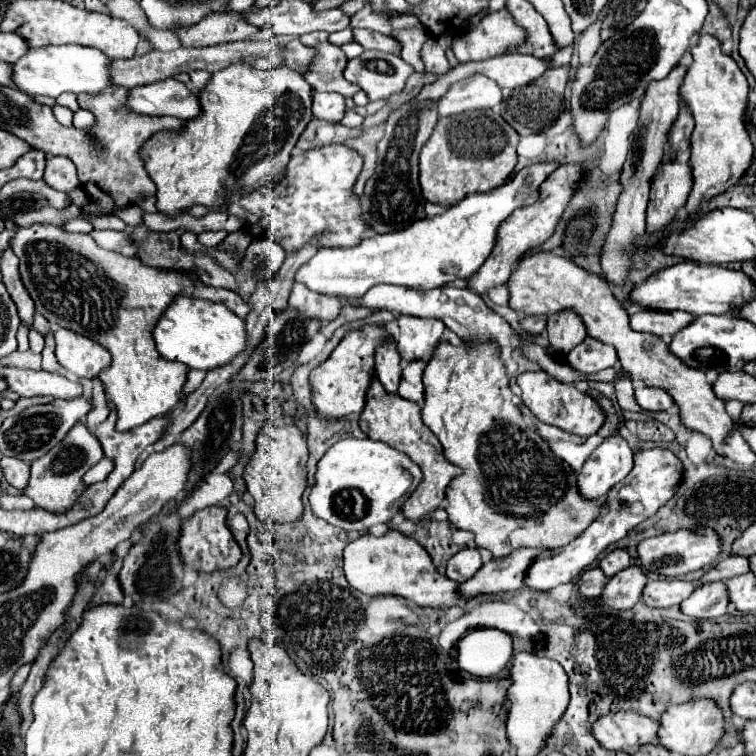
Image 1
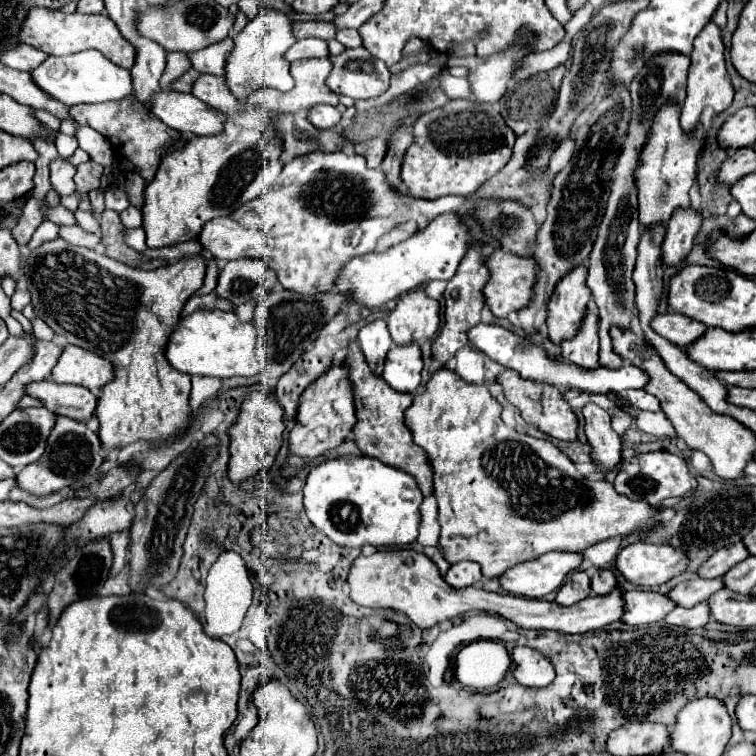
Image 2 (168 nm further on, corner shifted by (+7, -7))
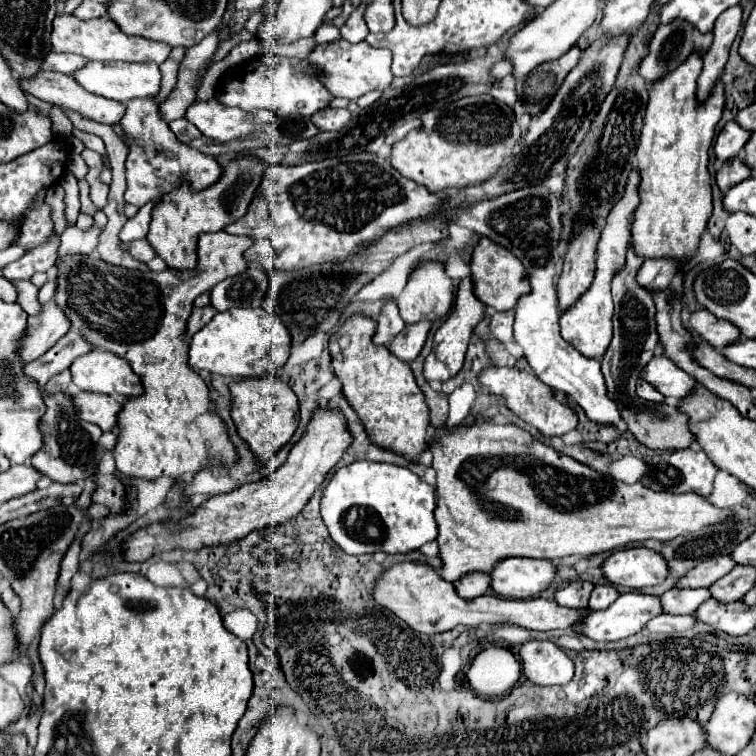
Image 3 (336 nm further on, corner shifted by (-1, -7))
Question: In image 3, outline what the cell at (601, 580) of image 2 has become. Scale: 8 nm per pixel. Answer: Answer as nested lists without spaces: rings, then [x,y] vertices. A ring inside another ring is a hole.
[[[597,585],[591,591],[591,597],[589,597],[589,609],[591,611],[607,609],[617,597],[619,597],[619,593],[617,593],[617,589],[613,585]]]

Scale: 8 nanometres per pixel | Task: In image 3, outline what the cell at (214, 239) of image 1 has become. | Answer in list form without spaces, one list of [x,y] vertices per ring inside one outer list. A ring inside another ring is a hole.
[[[139,239],[139,241],[131,241],[131,243],[121,243],[119,247],[123,251],[127,251],[133,259],[143,261],[143,263],[149,263],[155,257],[155,251],[151,249],[151,245],[149,245],[147,239]]]

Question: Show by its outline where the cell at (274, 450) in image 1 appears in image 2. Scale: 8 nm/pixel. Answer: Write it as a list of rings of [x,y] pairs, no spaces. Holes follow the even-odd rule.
[[[263,387],[261,391],[253,391],[245,397],[243,405],[241,405],[241,413],[239,419],[235,423],[235,427],[229,429],[229,437],[231,437],[231,459],[229,459],[229,479],[235,485],[241,485],[243,481],[257,477],[263,469],[269,469],[275,459],[277,453],[281,449],[283,443],[283,409],[269,397],[269,389]]]

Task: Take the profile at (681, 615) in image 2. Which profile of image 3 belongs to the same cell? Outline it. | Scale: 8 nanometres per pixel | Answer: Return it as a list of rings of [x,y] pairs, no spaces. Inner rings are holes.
[[[659,615],[647,623],[647,631],[651,633],[681,633],[695,625],[693,615]]]

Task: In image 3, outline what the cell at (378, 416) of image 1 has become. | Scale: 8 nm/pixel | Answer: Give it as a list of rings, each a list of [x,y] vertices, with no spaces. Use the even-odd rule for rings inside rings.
[[[353,313],[331,337],[329,351],[333,369],[343,385],[343,395],[363,421],[369,439],[391,451],[403,453],[409,461],[419,461],[429,437],[429,409],[415,383],[411,367],[391,355],[389,347],[373,343],[377,321],[363,313]]]

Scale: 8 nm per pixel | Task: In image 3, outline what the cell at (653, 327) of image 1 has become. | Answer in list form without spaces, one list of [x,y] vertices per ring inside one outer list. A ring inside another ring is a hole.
[[[707,309],[691,313],[689,331],[695,337],[705,339],[719,352],[722,352],[727,343],[735,343],[735,339],[741,337],[739,329],[733,323],[727,323],[725,319],[715,319],[715,315],[711,315]]]

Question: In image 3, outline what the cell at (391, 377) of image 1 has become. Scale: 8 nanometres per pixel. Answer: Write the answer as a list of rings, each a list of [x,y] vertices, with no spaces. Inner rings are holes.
[[[389,299],[383,307],[381,307],[381,313],[379,313],[379,319],[377,319],[377,333],[375,333],[375,343],[377,345],[389,345],[397,333],[403,331],[405,323],[399,315],[399,309],[397,309],[397,303],[393,299]]]

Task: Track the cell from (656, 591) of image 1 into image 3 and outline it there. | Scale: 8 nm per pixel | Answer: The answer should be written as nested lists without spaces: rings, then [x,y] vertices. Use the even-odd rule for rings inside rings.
[[[625,593],[625,595],[619,595],[619,599],[603,611],[589,611],[579,623],[575,623],[573,631],[579,635],[583,633],[585,637],[593,641],[619,641],[619,639],[639,633],[645,627],[645,623],[657,617],[659,613],[663,613],[659,605],[659,597],[643,595],[643,593]]]

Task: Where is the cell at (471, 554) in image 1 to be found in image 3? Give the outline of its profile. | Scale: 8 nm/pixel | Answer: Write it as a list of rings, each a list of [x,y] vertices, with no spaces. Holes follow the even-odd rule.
[[[471,573],[471,575],[465,575],[465,579],[455,581],[453,585],[455,585],[455,591],[459,593],[459,597],[475,599],[475,597],[481,597],[489,589],[489,575]]]

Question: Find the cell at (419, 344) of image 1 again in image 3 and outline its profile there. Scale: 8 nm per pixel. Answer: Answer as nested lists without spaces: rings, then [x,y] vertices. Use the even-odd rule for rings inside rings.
[[[439,261],[417,263],[417,267],[411,271],[411,275],[407,279],[407,285],[405,285],[403,293],[397,299],[399,313],[405,319],[405,323],[409,323],[409,325],[421,321],[421,319],[435,321],[439,317],[445,317],[451,309],[451,303],[453,303],[453,281],[445,273],[443,263],[439,263]]]

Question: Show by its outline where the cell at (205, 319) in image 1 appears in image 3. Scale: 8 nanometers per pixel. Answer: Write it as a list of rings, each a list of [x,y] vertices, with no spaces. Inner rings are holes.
[[[235,307],[217,313],[201,331],[193,335],[189,345],[189,365],[225,377],[247,379],[277,373],[287,363],[289,351],[291,335],[275,313],[251,307]]]

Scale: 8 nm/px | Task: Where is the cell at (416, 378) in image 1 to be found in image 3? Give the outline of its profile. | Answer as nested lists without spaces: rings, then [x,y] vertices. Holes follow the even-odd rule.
[[[419,321],[413,323],[411,327],[405,327],[405,331],[401,331],[389,345],[391,353],[401,361],[411,363],[421,353],[429,329],[431,329],[431,321]]]

